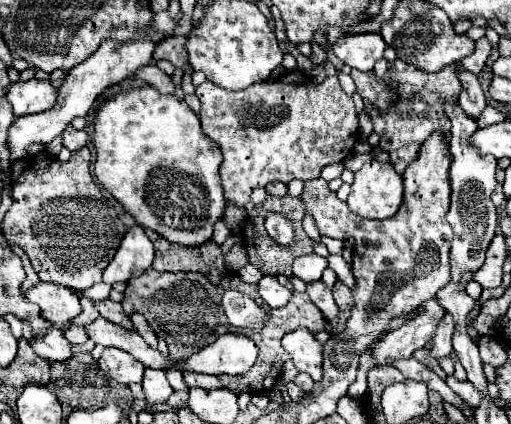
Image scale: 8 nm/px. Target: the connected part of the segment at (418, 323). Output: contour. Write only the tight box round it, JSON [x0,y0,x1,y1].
[373,298,447,364]

